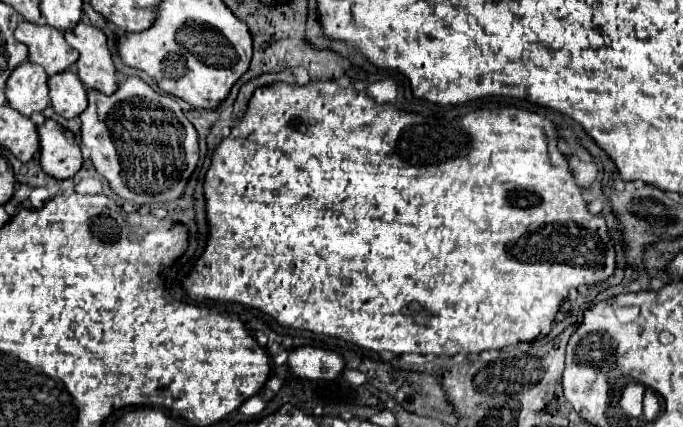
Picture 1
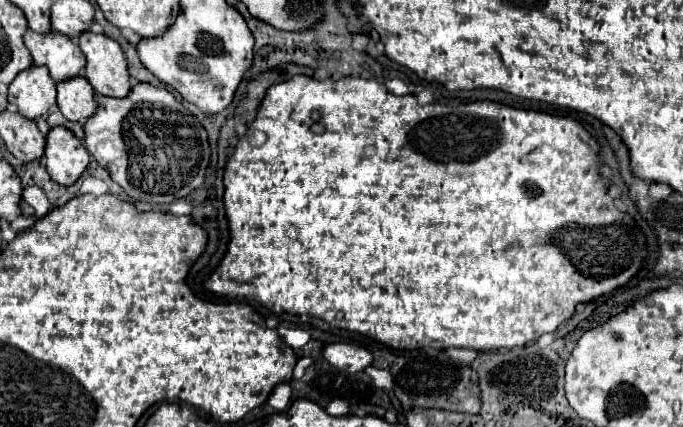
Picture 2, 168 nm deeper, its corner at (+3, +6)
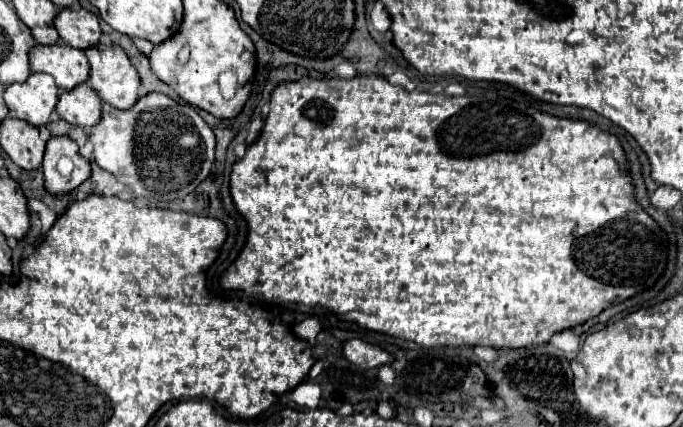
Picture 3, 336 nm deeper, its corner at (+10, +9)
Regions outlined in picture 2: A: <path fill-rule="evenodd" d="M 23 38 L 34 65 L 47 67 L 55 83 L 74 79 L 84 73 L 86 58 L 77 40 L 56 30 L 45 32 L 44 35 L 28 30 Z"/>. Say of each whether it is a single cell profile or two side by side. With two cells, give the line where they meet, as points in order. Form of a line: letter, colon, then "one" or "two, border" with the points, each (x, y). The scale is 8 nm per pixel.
A: one

